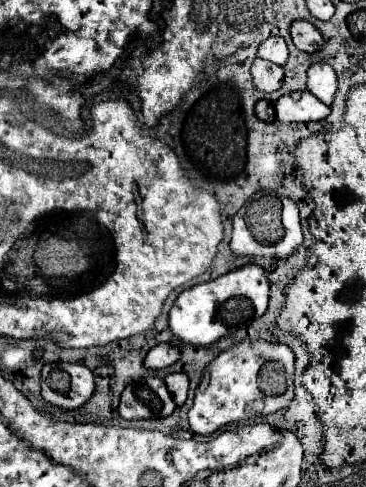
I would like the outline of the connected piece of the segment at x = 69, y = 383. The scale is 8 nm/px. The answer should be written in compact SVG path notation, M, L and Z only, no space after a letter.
M56 362L42 370L42 398L58 408L74 410L94 394L94 376L82 364Z

